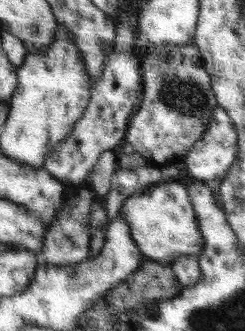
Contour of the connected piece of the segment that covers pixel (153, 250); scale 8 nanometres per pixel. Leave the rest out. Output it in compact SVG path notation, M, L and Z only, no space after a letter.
M165 180L127 197L119 211L129 222L131 236L147 259L170 265L179 257L199 256L203 251L203 234L199 230L187 187L176 180Z

